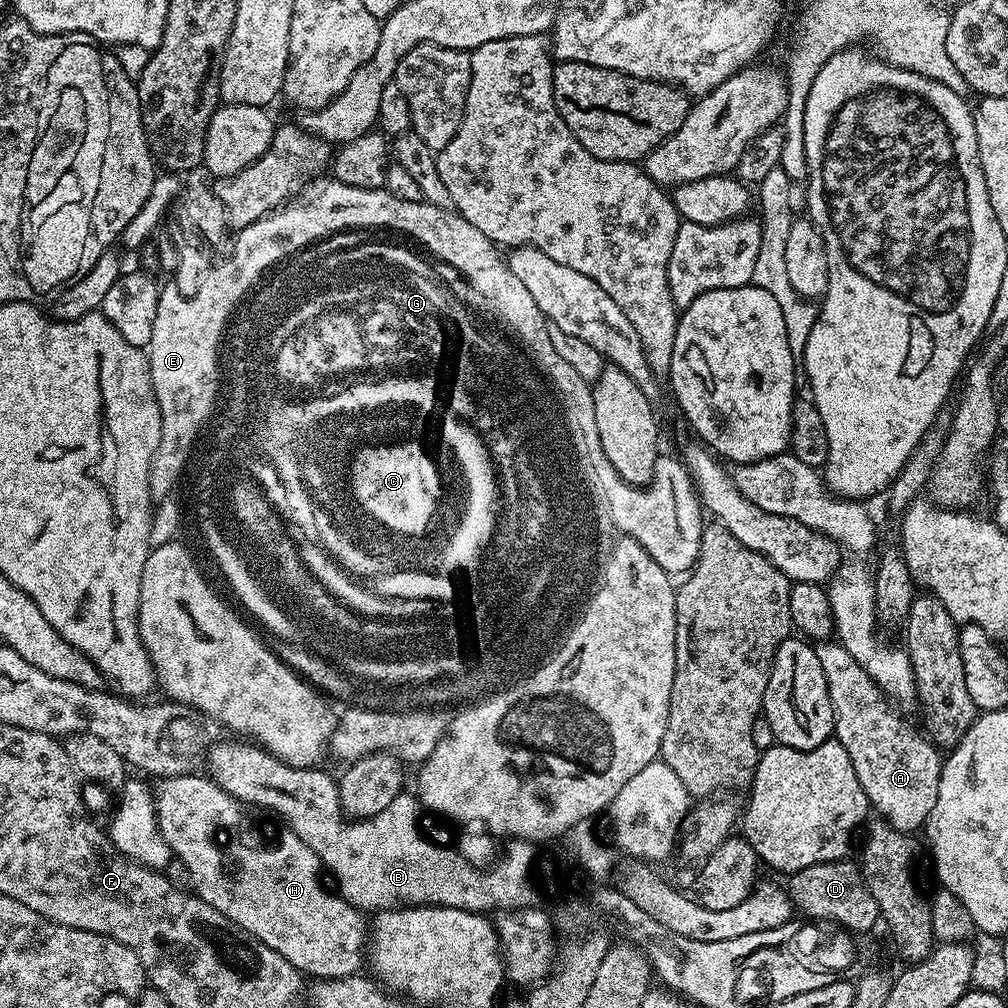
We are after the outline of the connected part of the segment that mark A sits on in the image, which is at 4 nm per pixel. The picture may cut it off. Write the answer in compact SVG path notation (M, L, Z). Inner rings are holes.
M832 638L821 639L815 645L815 649L818 662L822 662L822 674L826 674L830 702L834 706L834 722L836 723L834 739L842 746L846 746L846 754L850 754L850 762L854 762L854 774L858 774L858 782L862 782L862 790L866 794L871 811L877 812L880 815L877 817L894 830L909 834L919 833L919 828L921 831L927 825L930 810L934 810L934 802L938 802L942 756L937 745L923 735L920 737L899 716L901 713L877 686L874 678L870 678L870 674L866 674L866 670L858 666L850 650L846 650Z

